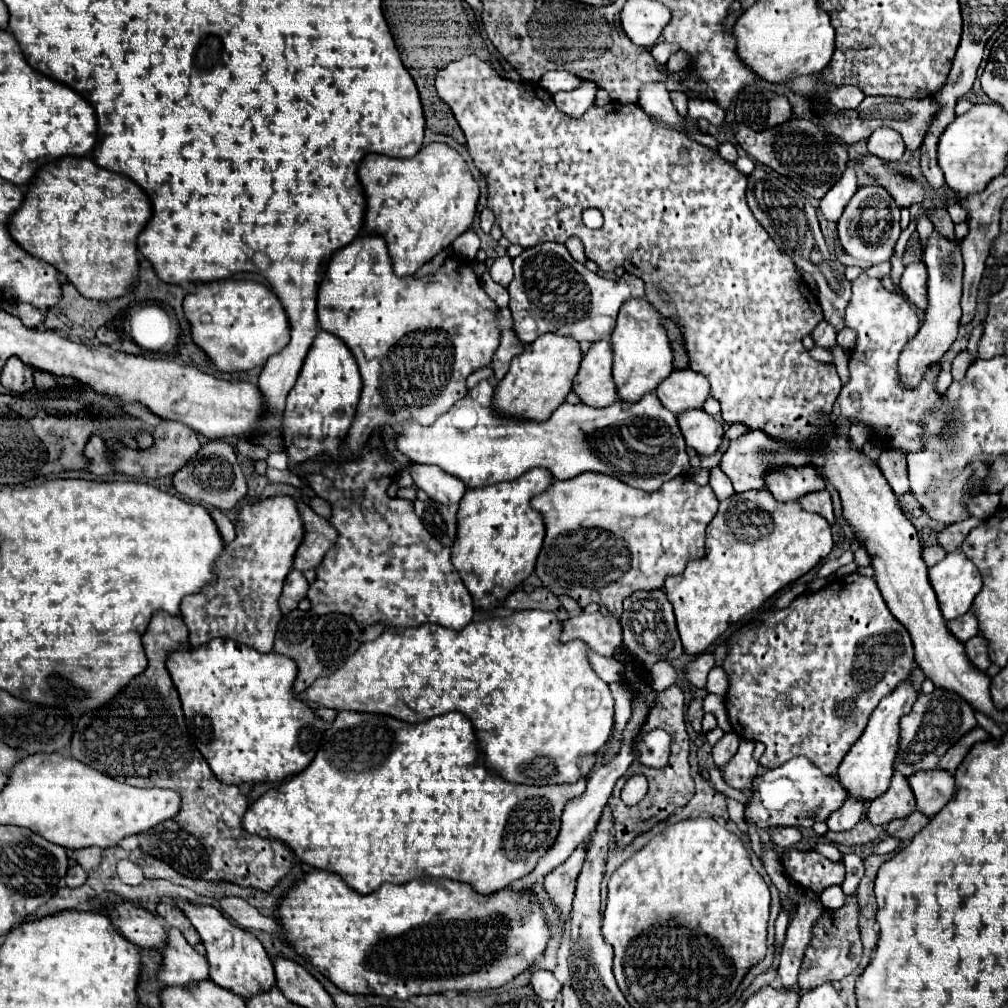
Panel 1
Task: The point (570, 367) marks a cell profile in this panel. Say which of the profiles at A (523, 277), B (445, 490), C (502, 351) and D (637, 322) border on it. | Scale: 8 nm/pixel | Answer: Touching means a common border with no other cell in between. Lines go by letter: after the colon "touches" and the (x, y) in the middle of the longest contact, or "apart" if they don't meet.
A: touches (556, 334)
B: apart
C: touches (509, 365)
D: apart

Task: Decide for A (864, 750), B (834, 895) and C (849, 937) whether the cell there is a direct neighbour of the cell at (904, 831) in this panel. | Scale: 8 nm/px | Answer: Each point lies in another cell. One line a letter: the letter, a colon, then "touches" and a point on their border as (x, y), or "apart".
A: apart
B: apart
C: apart

